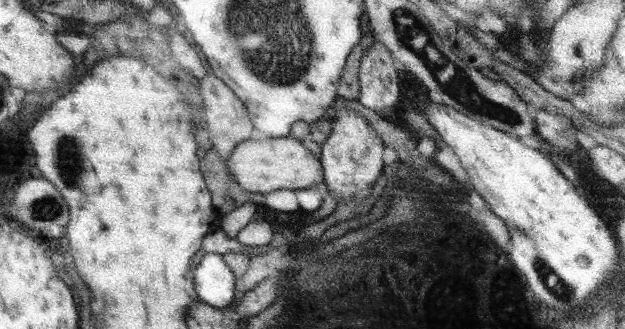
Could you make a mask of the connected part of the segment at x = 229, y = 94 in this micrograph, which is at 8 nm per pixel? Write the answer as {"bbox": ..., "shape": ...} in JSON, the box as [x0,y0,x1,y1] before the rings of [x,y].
{"bbox":[199,70,258,161],"shape":[[[210,70],[199,79],[200,94],[202,95],[202,106],[207,119],[209,139],[214,145],[213,148],[226,161],[231,155],[232,149],[241,141],[258,136],[256,127],[251,121],[248,109],[244,103],[233,93],[233,90],[221,81]]]}

